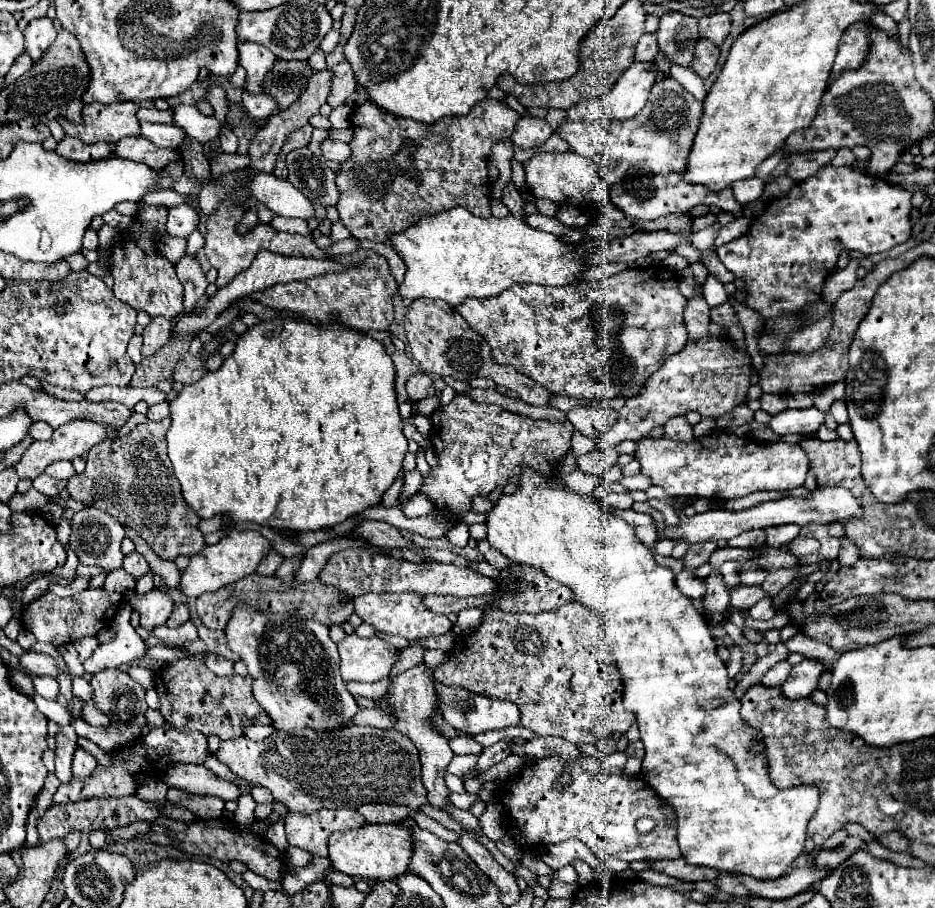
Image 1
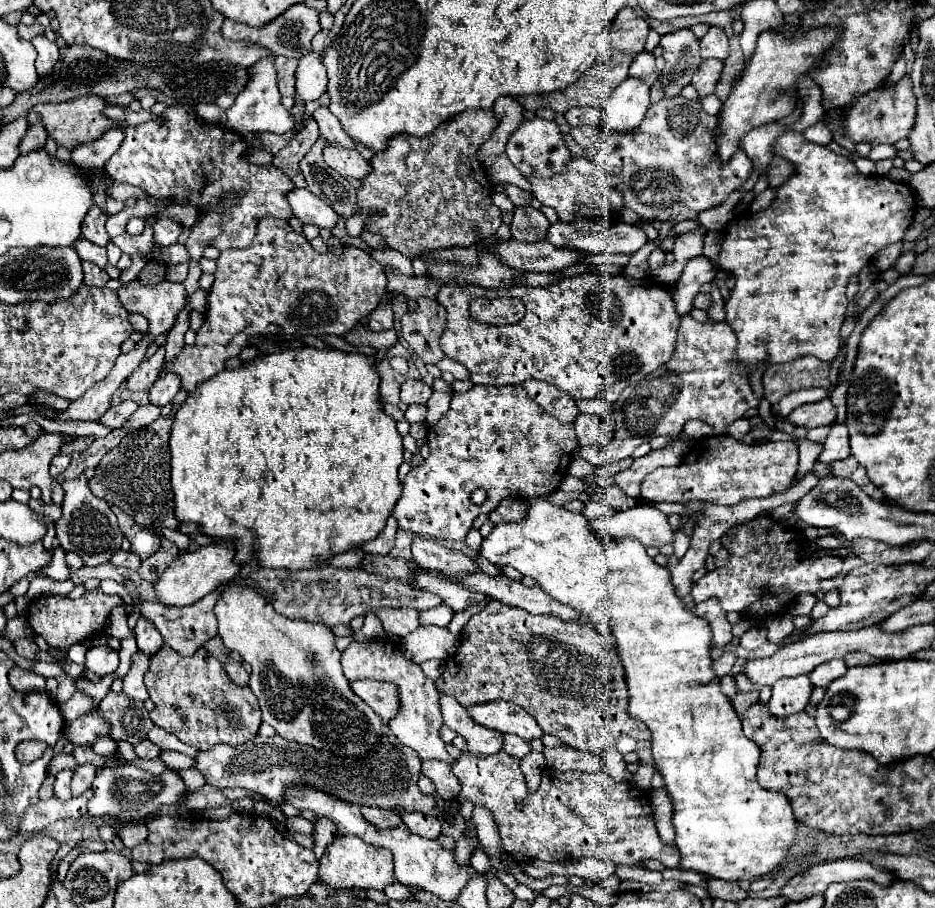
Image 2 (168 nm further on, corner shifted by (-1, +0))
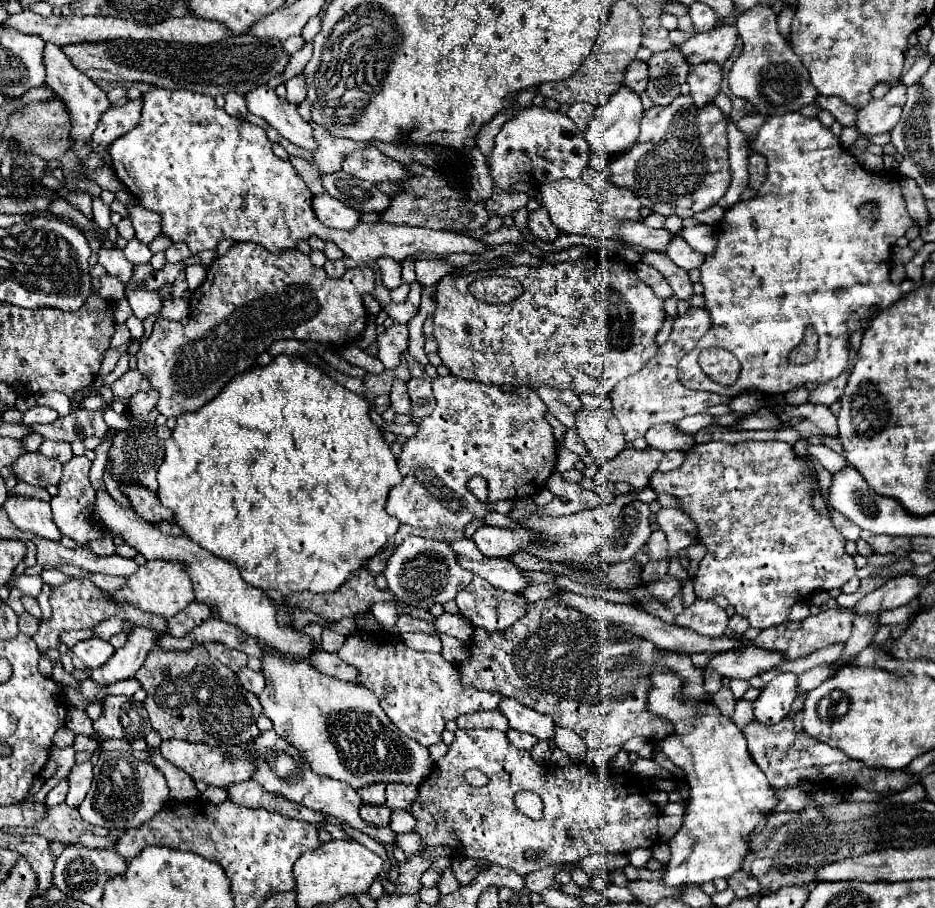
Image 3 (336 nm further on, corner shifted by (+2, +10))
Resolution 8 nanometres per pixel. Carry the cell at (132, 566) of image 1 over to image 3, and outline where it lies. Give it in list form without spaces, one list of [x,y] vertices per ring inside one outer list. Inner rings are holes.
[[[103,537],[103,539],[99,539],[99,541],[95,541],[95,543],[91,543],[89,545],[89,549],[93,551],[93,553],[97,553],[97,555],[113,555],[115,553],[115,543],[113,543],[113,537]]]

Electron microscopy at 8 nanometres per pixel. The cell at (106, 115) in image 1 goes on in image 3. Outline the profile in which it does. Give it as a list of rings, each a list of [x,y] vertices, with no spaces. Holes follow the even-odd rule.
[[[53,97],[51,101],[33,101],[27,103],[21,111],[13,113],[9,117],[9,127],[3,131],[5,139],[13,139],[15,147],[25,153],[35,153],[43,157],[45,161],[61,159],[65,151],[71,149],[71,119],[69,111],[65,109],[65,103],[59,97]]]

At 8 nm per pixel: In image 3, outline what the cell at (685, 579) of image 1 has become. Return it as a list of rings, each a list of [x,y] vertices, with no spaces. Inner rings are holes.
[[[709,441],[709,443],[697,443],[693,445],[687,455],[685,455],[685,461],[679,469],[675,471],[669,471],[669,473],[663,473],[663,471],[655,471],[651,475],[651,481],[649,481],[649,487],[653,487],[655,493],[669,493],[669,495],[675,495],[683,501],[683,511],[697,523],[697,529],[699,529],[699,541],[705,543],[705,545],[717,545],[715,551],[709,551],[701,561],[699,561],[699,567],[697,567],[697,575],[695,575],[695,595],[699,599],[715,599],[717,595],[723,595],[727,597],[727,601],[735,607],[735,611],[745,617],[751,627],[757,627],[757,629],[767,629],[767,627],[773,627],[773,625],[779,625],[783,621],[787,621],[787,615],[789,615],[789,609],[807,599],[813,591],[817,589],[837,589],[837,587],[843,587],[851,577],[855,577],[855,571],[857,567],[853,565],[853,559],[851,555],[845,553],[845,539],[843,535],[833,527],[831,519],[829,517],[821,517],[813,507],[811,507],[811,497],[809,497],[809,491],[813,487],[811,483],[811,465],[809,461],[805,459],[799,459],[793,451],[793,447],[789,443],[783,443],[783,441],[741,441],[741,443],[725,443],[725,441]]]

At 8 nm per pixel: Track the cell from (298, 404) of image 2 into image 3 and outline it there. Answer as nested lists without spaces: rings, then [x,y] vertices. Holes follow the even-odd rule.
[[[277,355],[269,365],[255,367],[251,371],[235,375],[229,385],[225,385],[207,405],[197,411],[187,411],[177,417],[177,425],[171,431],[171,437],[165,441],[165,459],[157,471],[159,481],[159,501],[161,505],[169,507],[175,513],[175,523],[185,531],[185,535],[201,545],[203,549],[211,551],[213,555],[233,563],[239,567],[243,579],[259,589],[277,589],[285,597],[289,593],[301,593],[311,589],[315,593],[335,591],[343,581],[351,577],[359,565],[363,565],[369,557],[377,555],[397,533],[399,521],[387,515],[385,501],[391,487],[401,483],[401,473],[397,467],[397,459],[391,451],[391,445],[383,437],[383,429],[373,423],[369,417],[371,403],[339,385],[325,369],[311,363],[303,355]]]

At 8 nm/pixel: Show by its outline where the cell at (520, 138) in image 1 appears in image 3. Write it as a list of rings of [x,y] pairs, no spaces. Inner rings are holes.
[[[527,107],[519,111],[513,119],[509,119],[497,133],[489,169],[499,189],[509,189],[517,181],[531,181],[535,175],[545,175],[543,177],[545,181],[557,181],[563,177],[577,179],[581,171],[587,167],[587,153],[589,153],[589,145],[583,139],[583,131],[575,127],[575,123],[569,121],[567,115],[561,115],[559,111],[549,111],[547,107]]]

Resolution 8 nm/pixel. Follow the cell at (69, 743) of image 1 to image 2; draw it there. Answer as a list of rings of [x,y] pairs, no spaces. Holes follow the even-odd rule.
[[[66,769],[66,771],[60,771],[56,775],[56,783],[54,783],[54,797],[60,799],[60,801],[68,801],[72,795],[70,795],[70,779],[72,779],[72,771]]]

